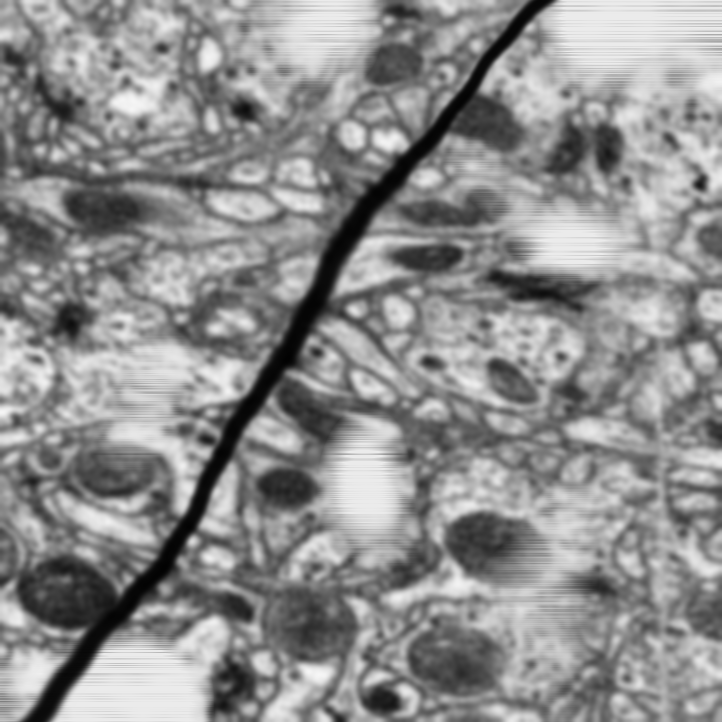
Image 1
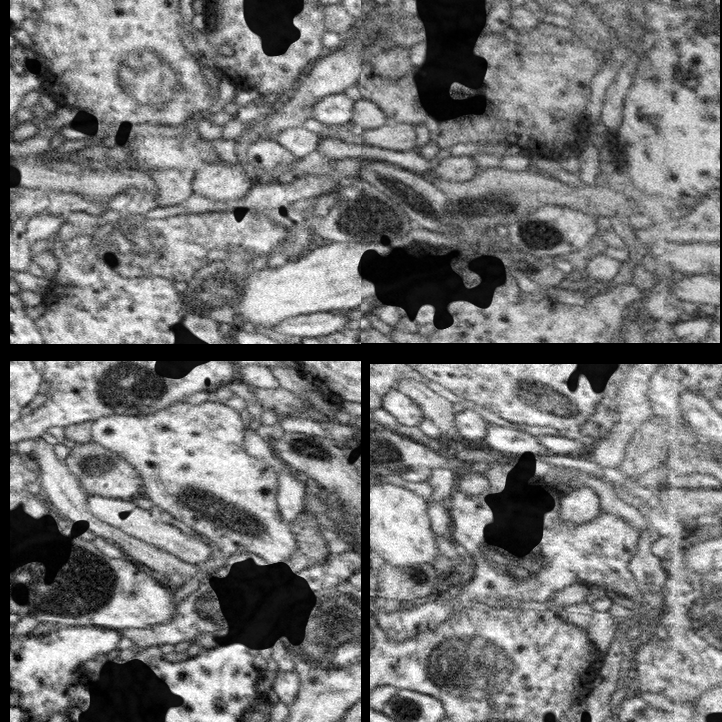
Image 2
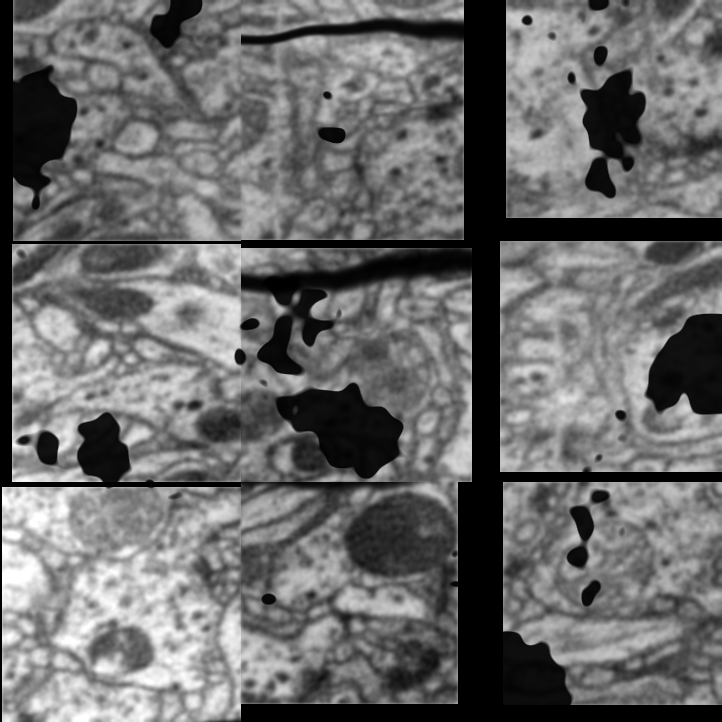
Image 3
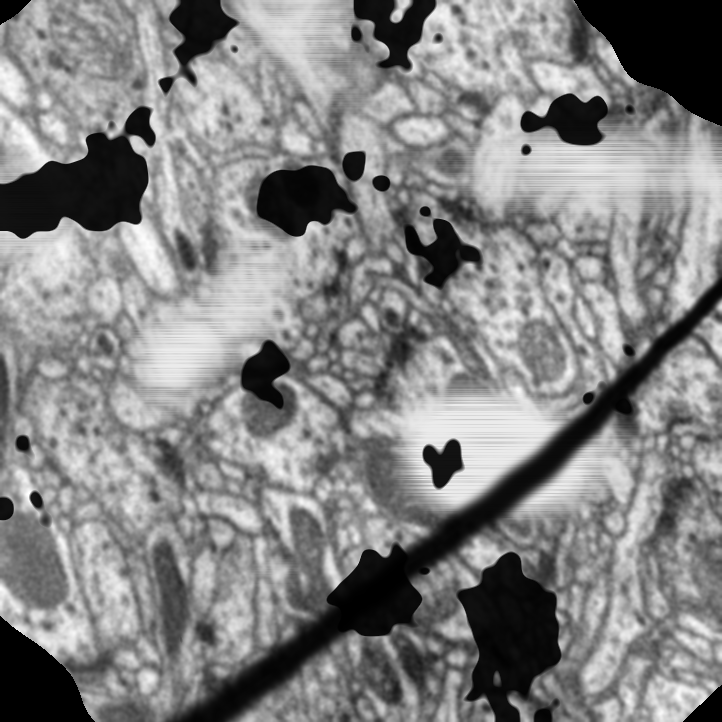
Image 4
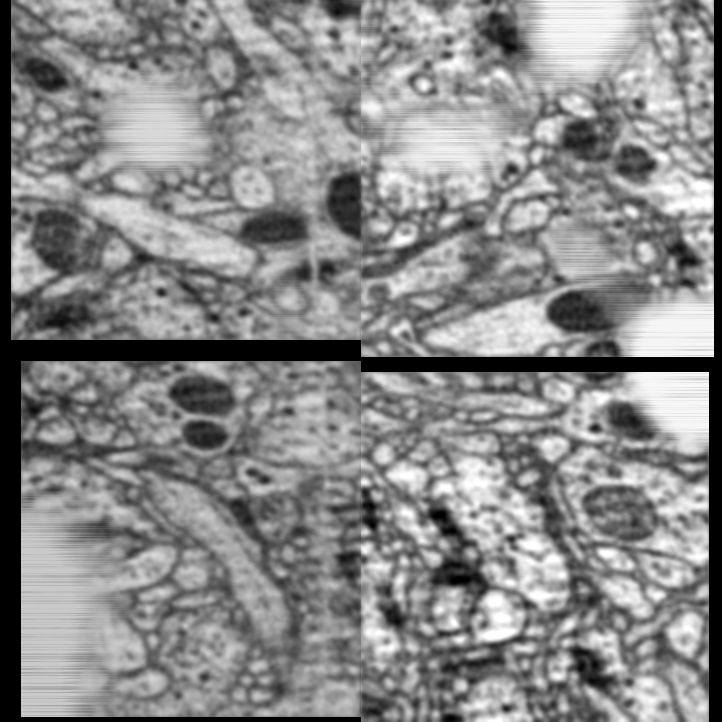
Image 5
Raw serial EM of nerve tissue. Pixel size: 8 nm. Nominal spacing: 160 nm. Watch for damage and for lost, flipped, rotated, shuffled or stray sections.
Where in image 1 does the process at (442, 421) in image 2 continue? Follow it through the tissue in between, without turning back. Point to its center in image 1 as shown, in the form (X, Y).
(361, 349)

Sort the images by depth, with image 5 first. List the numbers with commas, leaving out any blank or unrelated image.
5, 4, 3, 2, 1

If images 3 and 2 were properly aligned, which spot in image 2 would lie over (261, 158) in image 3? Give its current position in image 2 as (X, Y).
(692, 653)

